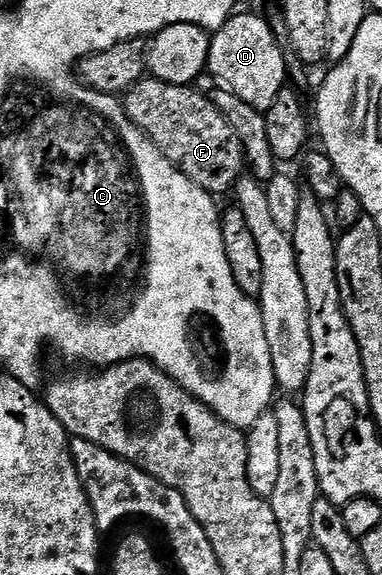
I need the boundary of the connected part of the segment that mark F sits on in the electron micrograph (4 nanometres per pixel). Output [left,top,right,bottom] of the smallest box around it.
[123,77,246,197]

